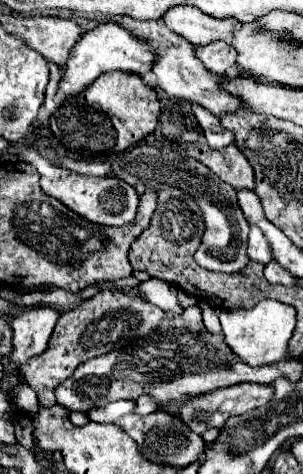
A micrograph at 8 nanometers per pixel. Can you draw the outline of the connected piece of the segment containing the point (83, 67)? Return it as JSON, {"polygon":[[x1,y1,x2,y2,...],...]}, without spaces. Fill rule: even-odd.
{"polygon":[[105,22,99,24,93,30,87,30,79,42,71,48,69,60,63,68,63,76,59,80,59,86,63,86,65,96,79,96,83,94,103,72,111,70,127,70,133,74,145,74,151,70,155,60,155,54,147,50,147,44,139,42,137,38,129,36,117,22]]}

